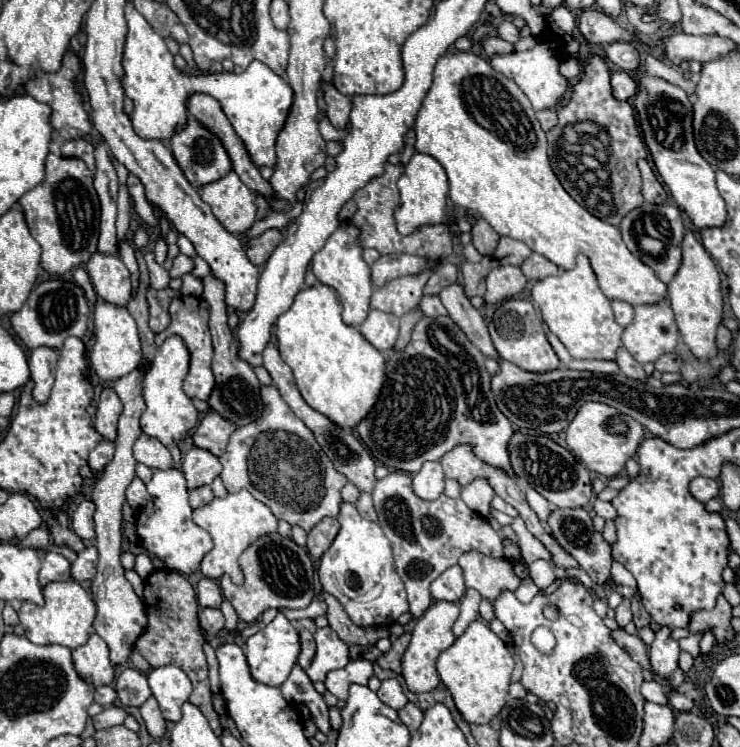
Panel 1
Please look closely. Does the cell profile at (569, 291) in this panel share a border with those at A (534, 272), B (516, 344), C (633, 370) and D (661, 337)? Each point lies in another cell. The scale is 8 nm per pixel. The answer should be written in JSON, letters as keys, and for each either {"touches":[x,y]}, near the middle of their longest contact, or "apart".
{"A":{"touches":[551,275]},"B":{"touches":[537,309]},"C":{"touches":[616,351]},"D":{"touches":[621,336]}}

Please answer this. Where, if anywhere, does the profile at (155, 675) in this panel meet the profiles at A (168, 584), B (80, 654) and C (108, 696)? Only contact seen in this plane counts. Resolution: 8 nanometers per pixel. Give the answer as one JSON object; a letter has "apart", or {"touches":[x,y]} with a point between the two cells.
{"A":{"touches":[183,671]},"B":"apart","C":"apart"}

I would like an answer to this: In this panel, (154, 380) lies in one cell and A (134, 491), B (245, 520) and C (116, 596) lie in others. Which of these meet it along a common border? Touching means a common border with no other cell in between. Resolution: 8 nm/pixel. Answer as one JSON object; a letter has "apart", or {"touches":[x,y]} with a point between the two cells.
{"A":"apart","B":"apart","C":{"touches":[144,402]}}

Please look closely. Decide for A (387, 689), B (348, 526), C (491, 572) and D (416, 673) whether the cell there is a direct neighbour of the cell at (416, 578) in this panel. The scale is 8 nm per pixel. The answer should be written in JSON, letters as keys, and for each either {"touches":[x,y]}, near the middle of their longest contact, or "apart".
{"A":"apart","B":{"touches":[394,564]},"C":{"touches":[481,553]},"D":{"touches":[423,612]}}

